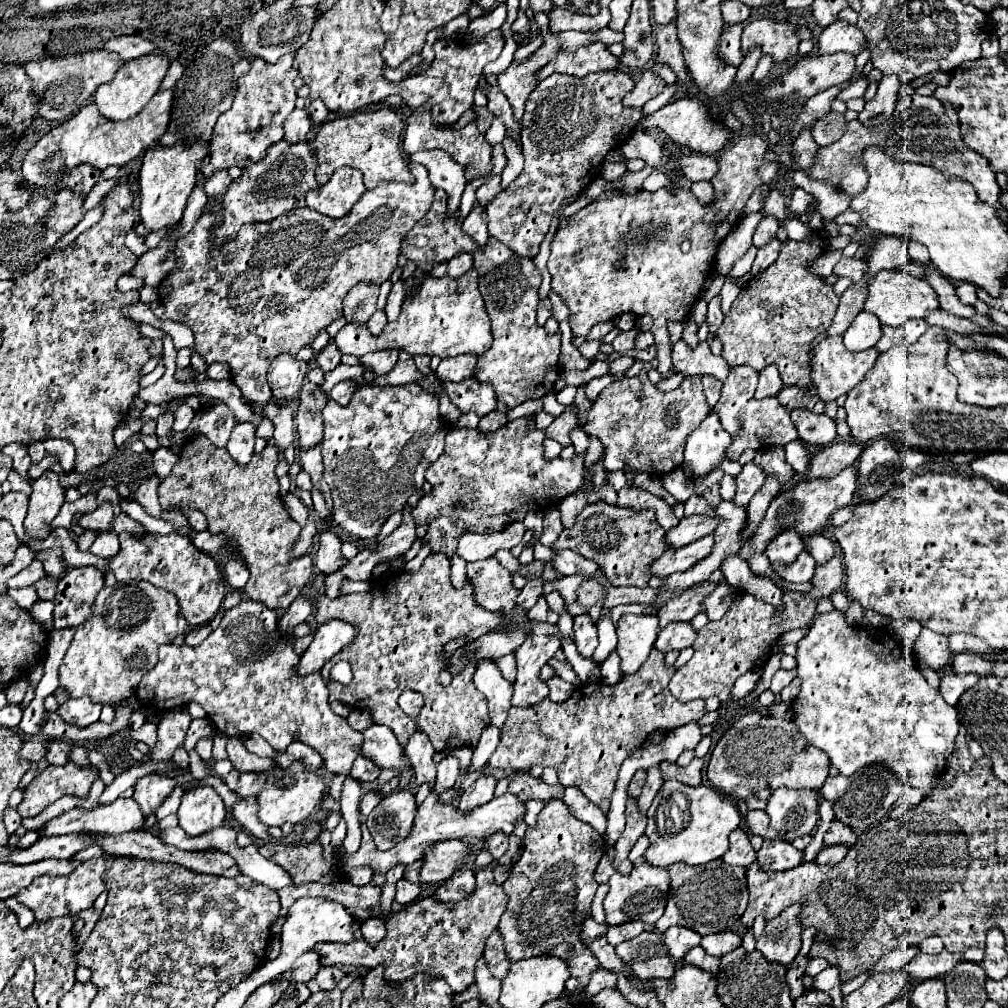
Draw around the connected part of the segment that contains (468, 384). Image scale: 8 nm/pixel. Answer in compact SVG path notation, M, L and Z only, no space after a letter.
M467 379L467 381L459 381L459 383L445 381L443 385L447 389L449 399L463 413L473 411L479 417L485 417L497 409L497 395L495 395L493 387L487 383L479 383L477 379Z

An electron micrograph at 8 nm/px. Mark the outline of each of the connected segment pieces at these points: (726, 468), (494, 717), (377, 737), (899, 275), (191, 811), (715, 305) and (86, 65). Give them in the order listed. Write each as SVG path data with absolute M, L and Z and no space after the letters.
M711 411L711 415L687 437L685 445L685 459L681 469L687 477L697 479L713 469L721 469L723 473L737 477L741 465L727 459L727 449L731 445L731 435L721 427L719 415Z
M491 659L479 661L477 673L473 677L475 687L485 695L489 703L489 715L491 723L499 729L503 729L503 723L507 719L507 711L511 707L511 695L513 695L513 685L503 679L501 671Z
M369 725L367 729L361 731L361 735L363 735L361 755L369 757L381 769L397 771L399 789L405 789L411 783L413 773L411 765L403 755L403 747L397 743L391 729L385 725Z
M891 269L891 271L879 271L879 275L873 275L867 283L867 301L863 305L863 311L869 311L879 317L881 323L899 327L909 319L925 317L929 311L937 309L937 295L933 287L925 279L917 279L905 271Z
M197 785L183 793L179 815L179 827L187 835L203 835L217 829L225 821L225 805L213 787Z
M713 297L709 301L709 309L707 309L707 325L711 331L717 331L719 325L723 321L723 313L721 313L721 297Z
M91 51L91 53L81 53L81 55L67 55L59 59L41 59L35 63L27 63L25 71L31 73L33 79L33 93L39 97L39 101L47 107L45 115L47 119L69 119L73 117L93 95L93 91L107 83L119 67L125 61L119 59L113 51Z

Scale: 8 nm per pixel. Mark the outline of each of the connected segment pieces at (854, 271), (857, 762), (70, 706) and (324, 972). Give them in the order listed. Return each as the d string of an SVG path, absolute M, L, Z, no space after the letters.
M849 257L849 259L841 259L837 265L835 265L835 273L839 277L849 277L853 281L859 281L863 279L863 275L867 273L867 261L865 259L857 259L857 257Z
M833 609L831 613L815 615L807 635L797 643L797 649L803 649L797 655L801 691L793 701L793 721L805 739L823 749L841 775L853 775L859 767L869 763L885 763L905 785L921 789L923 795L931 795L931 791L941 785L935 775L943 773L947 757L955 747L955 735L959 729L957 711L927 683L919 667L903 655L901 645L883 631L849 627L843 613Z
M89 697L81 699L67 699L57 707L57 715L75 727L87 727L99 719L101 705L93 703Z
M323 967L319 971L319 975L315 975L315 979L311 979L307 983L307 987L311 989L311 993L317 993L317 991L325 991L325 989L333 989L337 985L337 981L340 981L346 974L339 969L339 967Z

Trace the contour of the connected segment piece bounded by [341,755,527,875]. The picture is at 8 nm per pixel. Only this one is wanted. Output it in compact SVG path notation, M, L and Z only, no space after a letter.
M445 755L439 765L437 765L436 784L435 789L430 793L427 799L417 808L417 817L415 817L415 827L411 827L411 835L407 835L407 839L399 841L395 847L391 847L389 851L379 851L371 839L371 833L369 829L365 827L363 823L363 841L361 841L361 847L359 851L351 853L351 855L345 855L341 859L341 871L349 873L351 869L355 867L371 867L373 869L373 875L385 875L391 867L403 863L403 865L409 865L417 859L421 859L423 855L423 849L427 843L437 843L437 841L445 841L445 839L483 839L495 831L503 831L505 835L511 835L517 821L525 817L525 801L521 801L517 795L513 793L505 793L501 797L493 797L489 803L475 808L475 811L463 815L457 811L455 805L443 805L438 801L438 795L447 787L453 787L455 779L459 775L459 761L453 757L453 755Z

